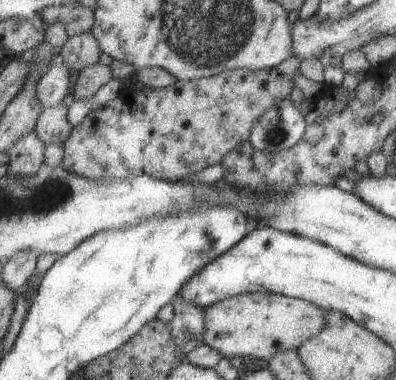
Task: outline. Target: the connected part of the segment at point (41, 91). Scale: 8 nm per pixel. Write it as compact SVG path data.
M59 61L52 63L35 86L37 99L44 108L60 105L68 94L70 70Z

